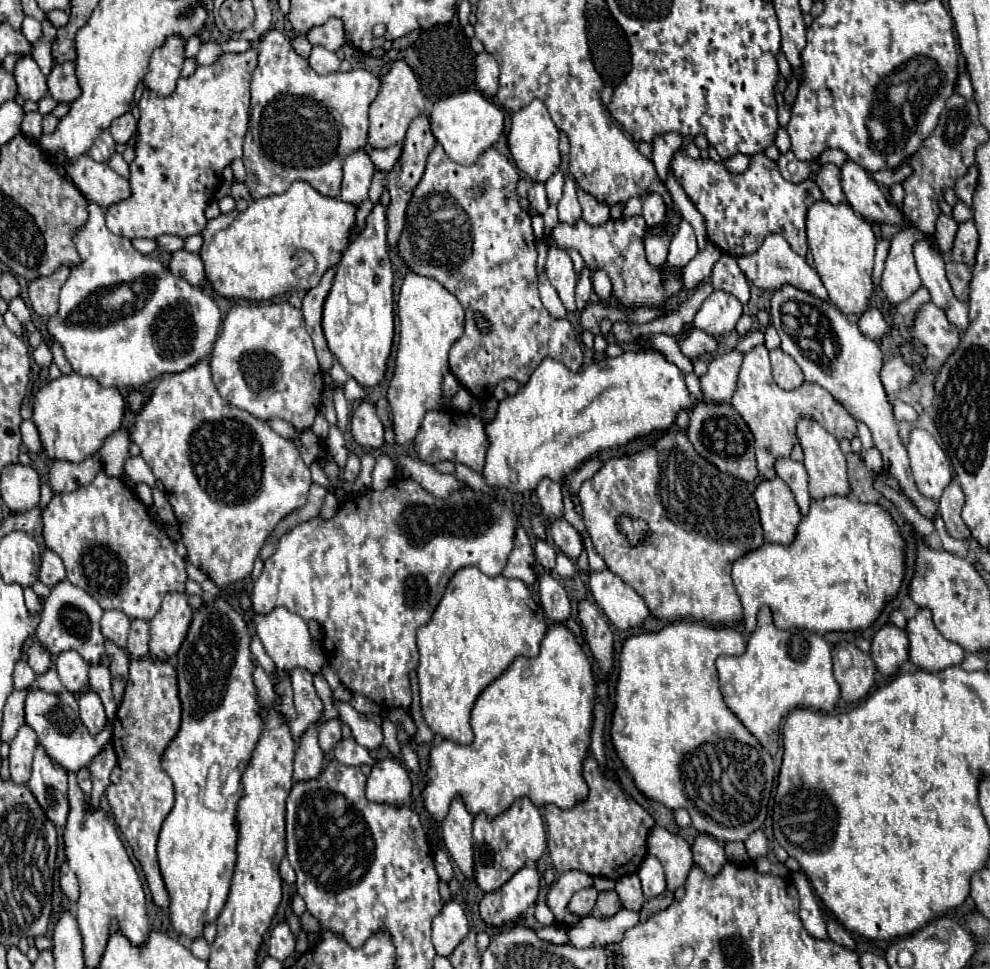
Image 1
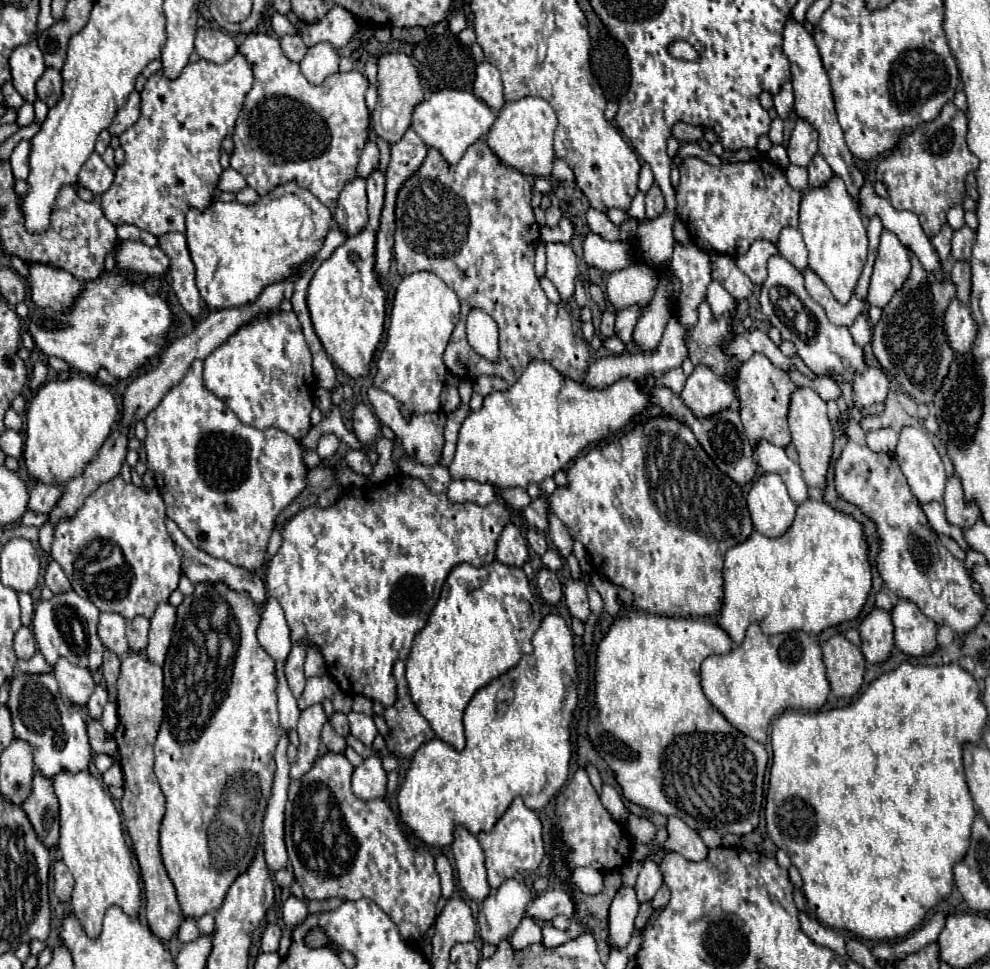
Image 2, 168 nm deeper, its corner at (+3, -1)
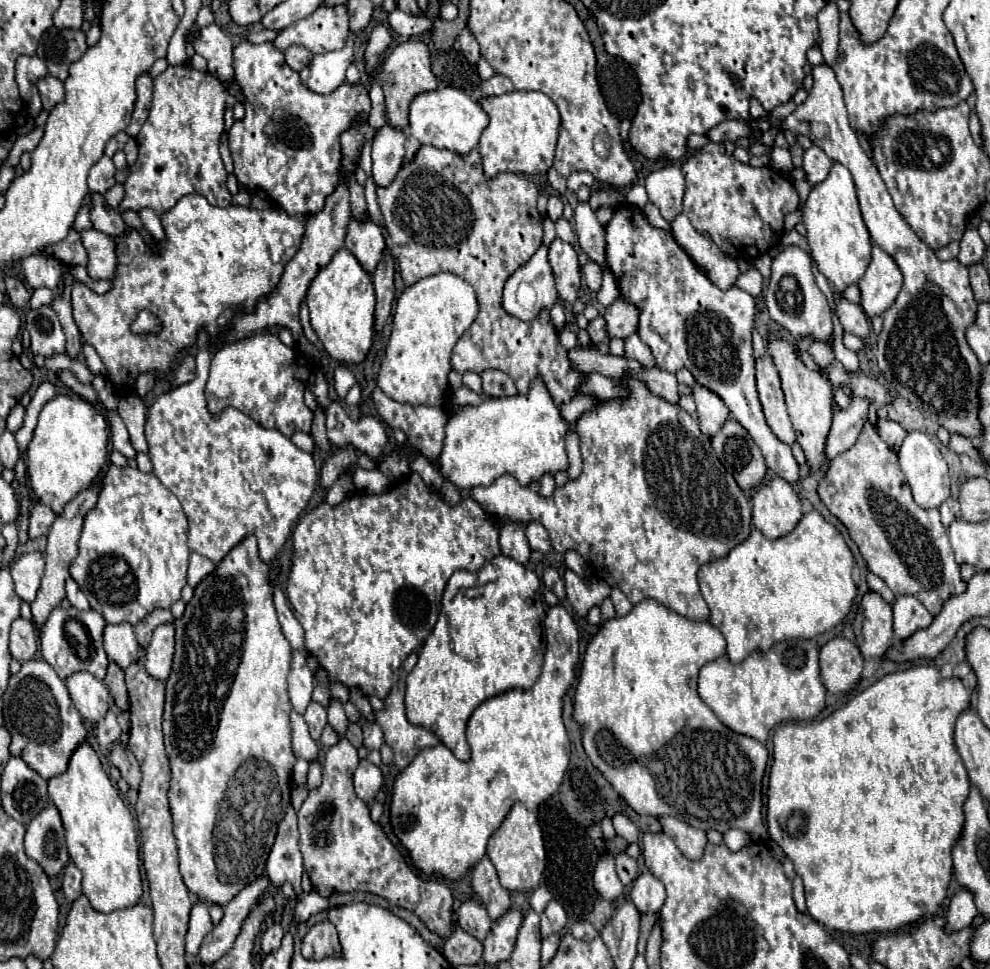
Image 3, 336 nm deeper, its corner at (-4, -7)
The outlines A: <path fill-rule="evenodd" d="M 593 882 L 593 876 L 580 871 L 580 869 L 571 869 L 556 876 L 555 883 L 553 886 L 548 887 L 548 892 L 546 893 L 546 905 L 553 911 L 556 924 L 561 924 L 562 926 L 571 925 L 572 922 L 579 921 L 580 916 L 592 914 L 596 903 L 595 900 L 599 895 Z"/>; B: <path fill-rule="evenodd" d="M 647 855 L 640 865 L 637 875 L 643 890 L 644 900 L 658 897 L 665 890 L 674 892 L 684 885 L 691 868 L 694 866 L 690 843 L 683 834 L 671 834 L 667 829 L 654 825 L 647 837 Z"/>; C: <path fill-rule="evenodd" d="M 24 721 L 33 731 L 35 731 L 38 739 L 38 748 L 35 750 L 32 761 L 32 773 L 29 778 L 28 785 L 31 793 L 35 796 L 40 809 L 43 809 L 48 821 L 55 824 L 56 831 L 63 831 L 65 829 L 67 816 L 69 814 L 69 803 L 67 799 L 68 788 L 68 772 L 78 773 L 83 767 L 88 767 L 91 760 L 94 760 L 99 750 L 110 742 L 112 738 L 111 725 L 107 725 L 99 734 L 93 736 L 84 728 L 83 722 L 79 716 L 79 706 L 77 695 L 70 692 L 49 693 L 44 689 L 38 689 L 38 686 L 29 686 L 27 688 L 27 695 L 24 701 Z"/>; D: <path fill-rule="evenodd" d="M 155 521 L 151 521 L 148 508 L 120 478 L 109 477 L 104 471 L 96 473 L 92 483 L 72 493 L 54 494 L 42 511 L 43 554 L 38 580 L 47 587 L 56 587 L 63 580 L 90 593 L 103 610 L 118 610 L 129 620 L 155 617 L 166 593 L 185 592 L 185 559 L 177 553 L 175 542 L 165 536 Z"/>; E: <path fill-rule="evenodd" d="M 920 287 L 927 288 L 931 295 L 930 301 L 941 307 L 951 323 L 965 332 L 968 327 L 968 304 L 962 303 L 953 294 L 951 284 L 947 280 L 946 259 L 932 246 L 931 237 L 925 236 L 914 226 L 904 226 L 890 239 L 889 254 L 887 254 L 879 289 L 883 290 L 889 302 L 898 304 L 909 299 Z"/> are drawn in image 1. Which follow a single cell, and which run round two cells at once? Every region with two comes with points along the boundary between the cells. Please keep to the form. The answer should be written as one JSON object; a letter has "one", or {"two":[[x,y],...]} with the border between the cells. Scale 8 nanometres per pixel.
{"A":{"two":[[593,886],[581,888],[567,902],[566,910],[579,916]]},"B":{"two":[[648,854],[651,854],[660,862],[665,876],[666,889]]},"C":{"two":[[39,747],[54,762],[68,771]]},"D":{"two":[[45,548],[47,547],[52,550],[61,559],[65,568],[66,579]]},"E":{"two":[[926,237],[918,238],[911,246],[922,286]]}}

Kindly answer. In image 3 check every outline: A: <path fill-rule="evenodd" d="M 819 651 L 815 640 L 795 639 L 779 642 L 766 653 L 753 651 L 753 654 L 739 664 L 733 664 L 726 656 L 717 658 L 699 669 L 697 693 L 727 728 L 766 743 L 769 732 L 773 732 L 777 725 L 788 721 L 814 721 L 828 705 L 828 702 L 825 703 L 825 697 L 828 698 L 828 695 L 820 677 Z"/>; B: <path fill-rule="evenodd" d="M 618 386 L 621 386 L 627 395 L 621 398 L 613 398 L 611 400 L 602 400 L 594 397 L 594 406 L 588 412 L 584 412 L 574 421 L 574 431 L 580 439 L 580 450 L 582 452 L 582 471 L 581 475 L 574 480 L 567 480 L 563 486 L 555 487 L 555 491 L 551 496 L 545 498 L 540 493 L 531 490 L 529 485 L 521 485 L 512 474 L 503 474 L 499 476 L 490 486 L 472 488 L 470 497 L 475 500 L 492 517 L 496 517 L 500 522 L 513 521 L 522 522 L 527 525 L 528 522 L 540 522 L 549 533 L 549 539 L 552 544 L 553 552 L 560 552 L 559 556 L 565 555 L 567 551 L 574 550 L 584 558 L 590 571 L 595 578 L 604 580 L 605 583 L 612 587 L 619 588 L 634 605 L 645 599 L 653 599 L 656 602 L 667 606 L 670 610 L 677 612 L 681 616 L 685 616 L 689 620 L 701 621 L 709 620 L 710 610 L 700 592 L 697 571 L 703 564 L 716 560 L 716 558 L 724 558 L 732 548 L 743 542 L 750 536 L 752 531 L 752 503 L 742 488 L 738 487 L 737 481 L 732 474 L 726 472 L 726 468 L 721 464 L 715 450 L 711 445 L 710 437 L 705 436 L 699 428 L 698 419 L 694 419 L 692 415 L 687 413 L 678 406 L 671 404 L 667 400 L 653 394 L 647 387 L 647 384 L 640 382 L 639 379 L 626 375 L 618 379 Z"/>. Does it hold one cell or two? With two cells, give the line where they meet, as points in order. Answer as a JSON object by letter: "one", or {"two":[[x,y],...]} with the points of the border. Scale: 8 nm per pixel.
{"A":"one","B":"one"}

